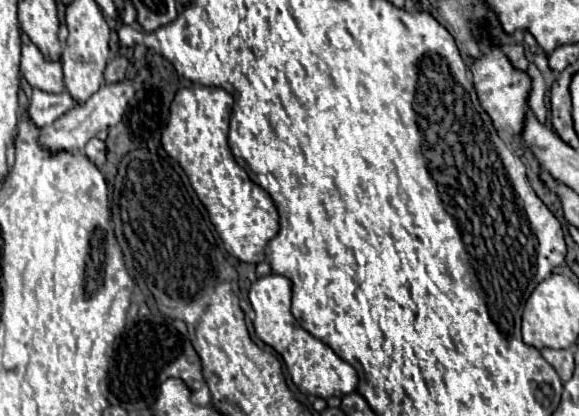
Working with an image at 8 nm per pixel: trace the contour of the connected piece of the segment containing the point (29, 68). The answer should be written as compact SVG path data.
M22 31L22 57L20 57L20 73L22 77L38 89L44 89L48 93L60 93L62 91L62 67L60 63L46 63L38 47L30 41L30 37Z

